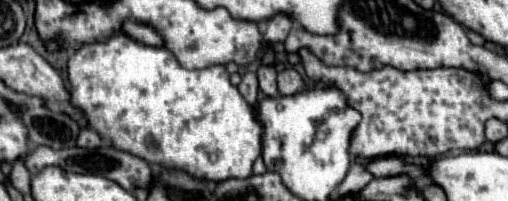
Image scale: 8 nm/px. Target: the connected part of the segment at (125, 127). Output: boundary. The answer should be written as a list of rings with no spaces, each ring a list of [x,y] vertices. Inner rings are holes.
[[[115,32],[105,42],[83,44],[69,58],[67,74],[71,84],[71,106],[81,110],[87,118],[87,126],[97,130],[97,134],[117,150],[131,152],[155,166],[185,170],[193,174],[193,178],[205,178],[207,182],[251,176],[253,162],[261,154],[263,130],[259,120],[255,120],[253,108],[229,82],[225,66],[187,70],[167,48],[145,46],[123,32]]]

